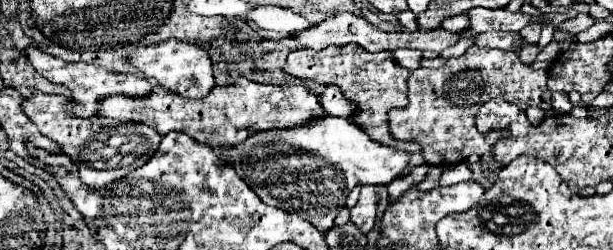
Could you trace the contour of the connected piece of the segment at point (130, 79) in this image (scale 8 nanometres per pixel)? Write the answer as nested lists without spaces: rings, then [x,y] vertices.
[[[26,47],[24,49],[24,55],[30,61],[30,65],[42,77],[46,77],[52,83],[60,83],[60,85],[64,85],[64,87],[68,87],[72,91],[70,101],[76,105],[76,107],[72,107],[72,115],[82,115],[82,117],[94,119],[96,117],[94,113],[96,113],[96,107],[98,107],[98,99],[100,97],[116,95],[116,93],[130,95],[130,97],[142,97],[142,95],[146,95],[146,93],[152,91],[152,83],[148,79],[140,79],[140,77],[134,77],[134,75],[114,73],[114,71],[108,71],[108,69],[98,67],[98,65],[92,65],[92,63],[66,63],[66,61],[62,61],[58,57],[52,57],[52,55],[42,53],[36,47]]]

